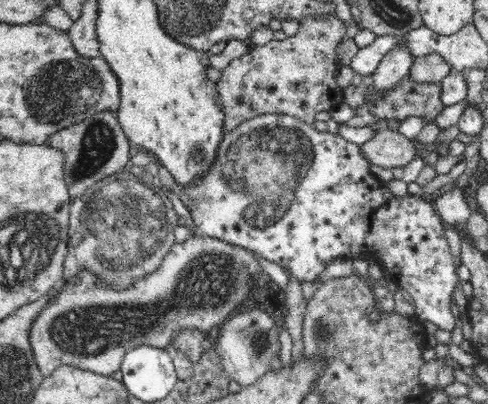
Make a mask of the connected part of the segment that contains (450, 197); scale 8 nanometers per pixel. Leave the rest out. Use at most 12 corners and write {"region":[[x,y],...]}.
{"region":[[459,187],[432,203],[446,226],[466,223],[472,213]]}

